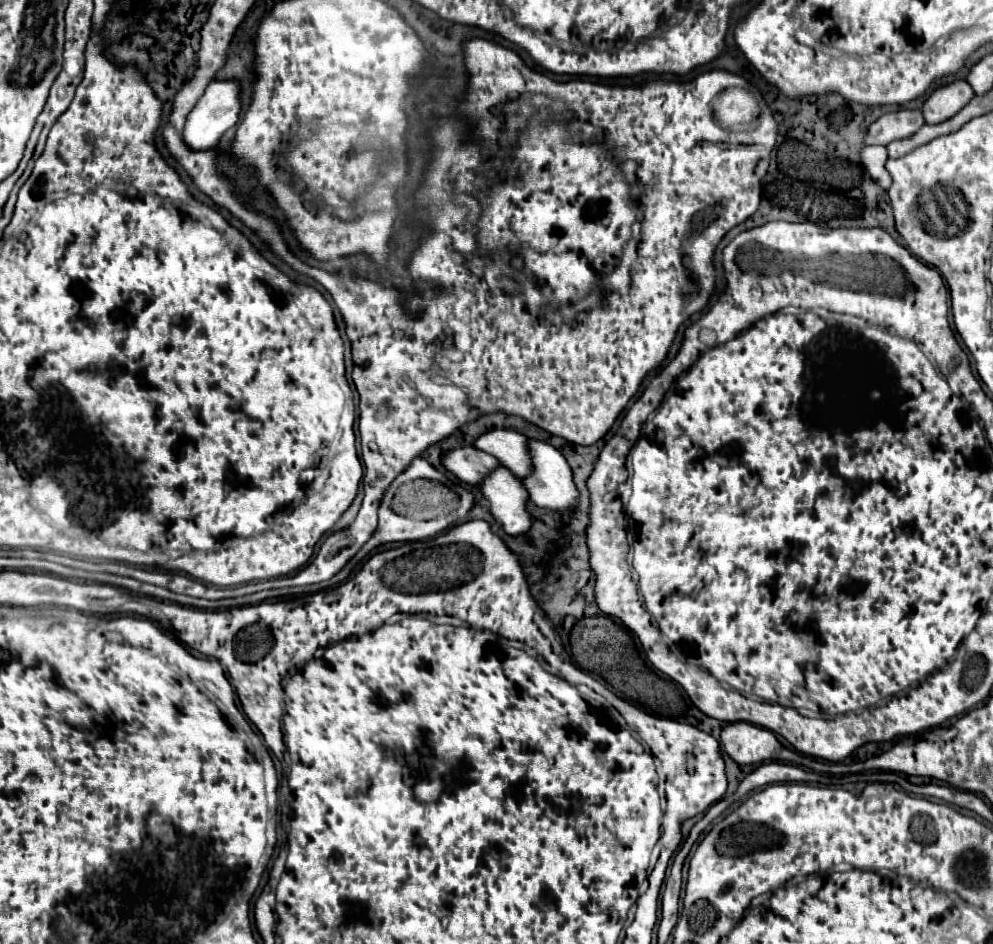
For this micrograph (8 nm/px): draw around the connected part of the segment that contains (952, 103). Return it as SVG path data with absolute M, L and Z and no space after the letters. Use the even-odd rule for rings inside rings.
M962 80L934 90L922 106L926 124L940 124L950 120L950 116L958 114L958 110L962 110L962 106L966 106L966 102L970 102L972 96L974 90L968 82Z

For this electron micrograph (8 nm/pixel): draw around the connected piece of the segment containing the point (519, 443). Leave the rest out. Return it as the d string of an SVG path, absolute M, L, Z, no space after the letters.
M490 430L482 434L474 446L496 456L504 468L508 468L518 478L526 478L530 474L530 446L526 446L528 438L514 430Z

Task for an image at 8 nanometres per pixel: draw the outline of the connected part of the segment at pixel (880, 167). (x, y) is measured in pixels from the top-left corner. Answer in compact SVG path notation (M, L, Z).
M864 146L860 152L860 158L862 158L862 166L872 176L872 180L878 182L884 190L888 190L892 184L892 178L886 170L888 150L884 146Z

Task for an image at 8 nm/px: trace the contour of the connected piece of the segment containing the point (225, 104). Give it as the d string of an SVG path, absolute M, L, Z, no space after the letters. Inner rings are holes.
M234 78L232 80L214 80L186 118L184 142L192 150L206 150L210 146L216 146L218 140L222 138L222 134L238 122L238 116L242 110L242 96L240 94L242 94L242 84L238 80L234 80Z

